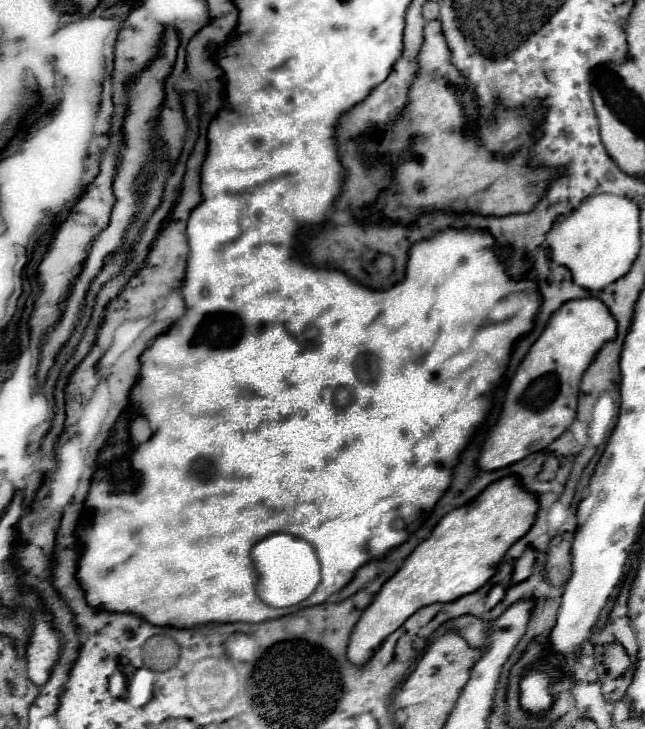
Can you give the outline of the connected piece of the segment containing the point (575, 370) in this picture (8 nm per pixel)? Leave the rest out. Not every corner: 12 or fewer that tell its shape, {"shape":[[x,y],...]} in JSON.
{"shape":[[599,298],[565,302],[517,368],[479,468],[575,420],[581,376],[615,338]]}

